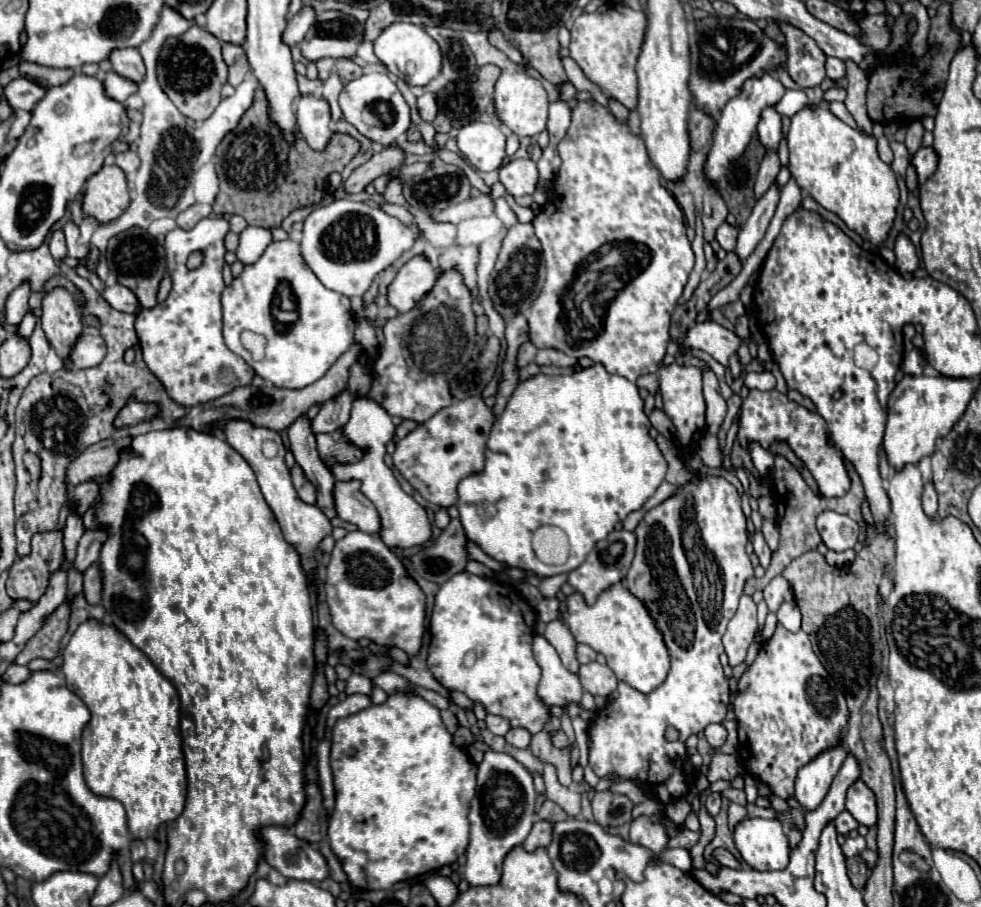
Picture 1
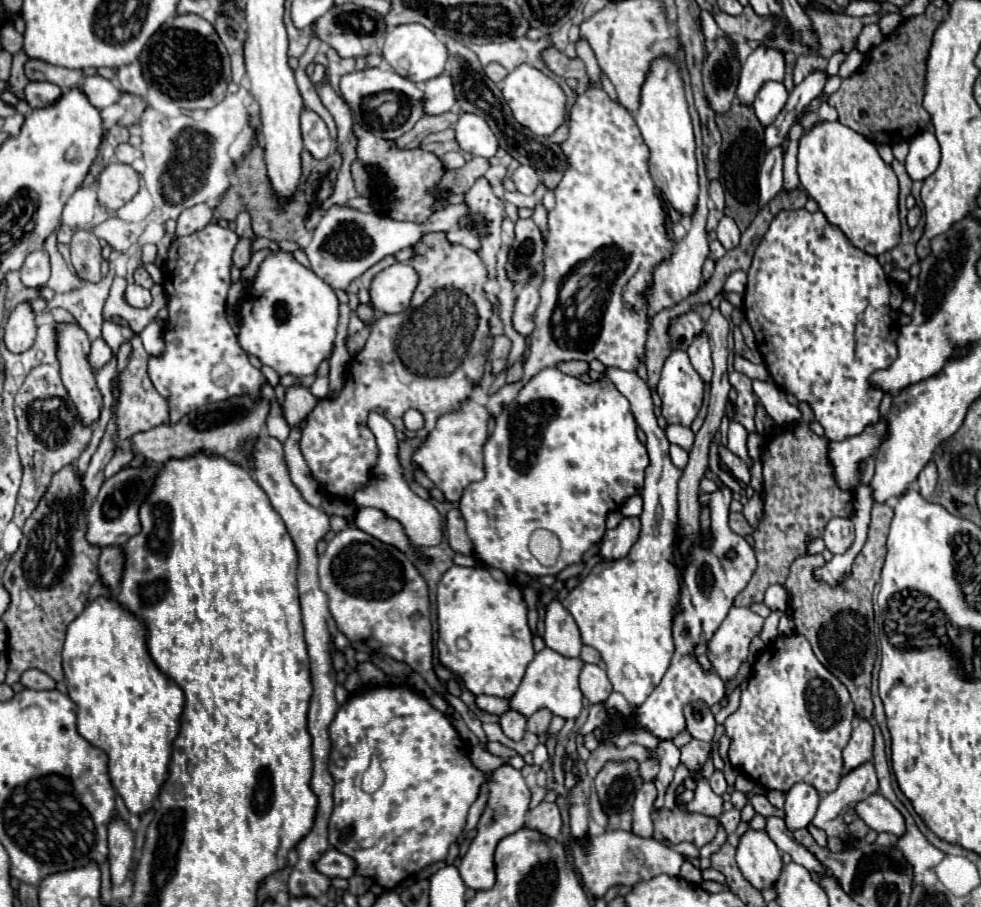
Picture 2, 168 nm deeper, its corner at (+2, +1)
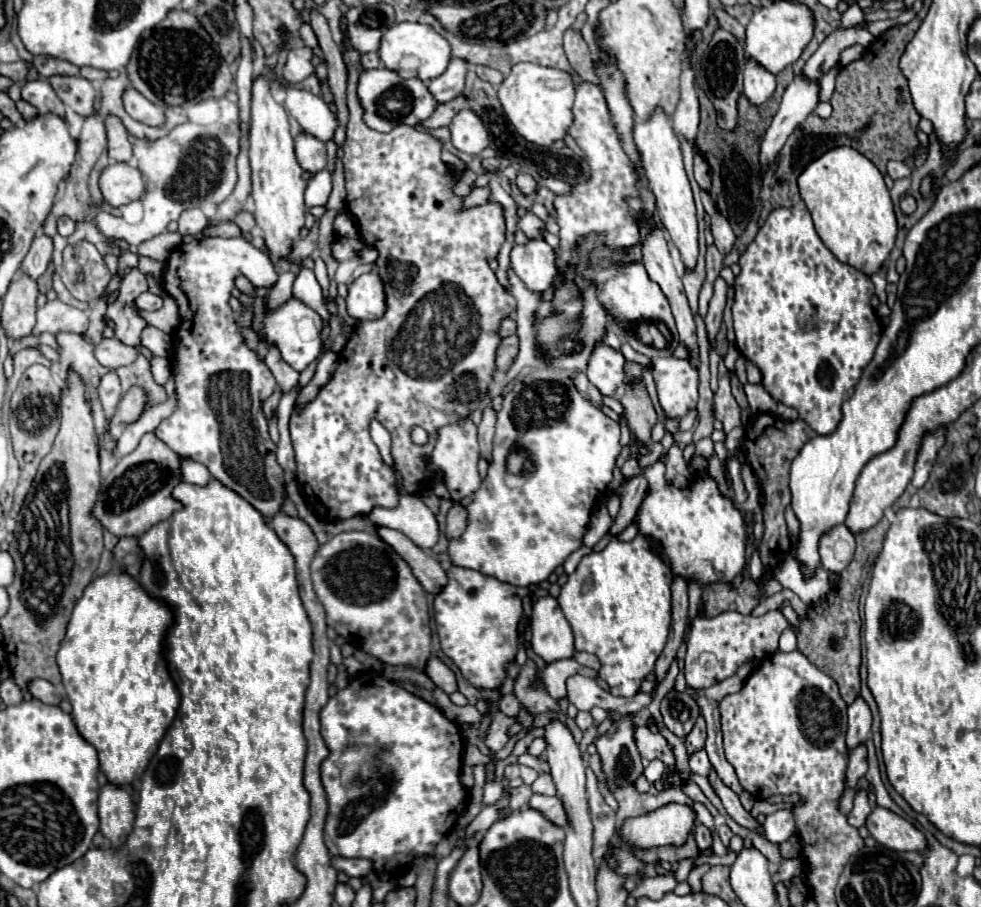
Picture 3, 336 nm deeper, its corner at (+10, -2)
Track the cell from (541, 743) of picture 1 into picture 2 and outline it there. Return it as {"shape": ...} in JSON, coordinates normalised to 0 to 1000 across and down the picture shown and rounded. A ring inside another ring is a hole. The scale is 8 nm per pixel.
{"shape":[[[550,782],[550,786],[544,786],[542,791],[538,791],[538,806],[546,810],[557,808],[561,793],[563,793],[563,786],[559,786],[559,782]]]}

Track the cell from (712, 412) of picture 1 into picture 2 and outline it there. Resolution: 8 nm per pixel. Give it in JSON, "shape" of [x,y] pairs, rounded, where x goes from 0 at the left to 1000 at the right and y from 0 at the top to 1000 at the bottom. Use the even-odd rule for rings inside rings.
{"shape":[[[714,367],[714,372],[709,372],[709,376],[705,376],[705,380],[701,383],[703,398],[705,398],[707,407],[712,409],[712,413],[718,420],[726,418],[726,394],[724,394],[724,385],[726,385],[726,378],[724,378],[724,374],[722,374],[720,367]]]}

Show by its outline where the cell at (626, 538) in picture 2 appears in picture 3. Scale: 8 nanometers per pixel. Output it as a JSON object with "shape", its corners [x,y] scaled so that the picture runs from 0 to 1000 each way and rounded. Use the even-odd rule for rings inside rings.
{"shape":[[[648,525],[634,536],[634,558],[632,558],[632,564],[622,580],[624,591],[630,591],[638,580],[642,580],[646,576],[648,564],[656,551],[659,538],[661,538],[661,531],[654,525]]]}

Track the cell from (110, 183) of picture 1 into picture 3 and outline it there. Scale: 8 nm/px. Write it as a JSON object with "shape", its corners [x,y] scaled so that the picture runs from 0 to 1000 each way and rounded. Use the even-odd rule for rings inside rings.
{"shape":[[[112,181],[102,192],[102,209],[106,223],[112,227],[124,227],[141,221],[147,212],[147,198],[143,190],[130,181]]]}

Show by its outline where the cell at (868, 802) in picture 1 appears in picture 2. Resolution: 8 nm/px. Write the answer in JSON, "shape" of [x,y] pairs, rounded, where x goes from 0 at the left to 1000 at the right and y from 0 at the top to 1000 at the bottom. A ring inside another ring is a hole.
{"shape":[[[891,874],[883,883],[873,888],[875,899],[883,905],[883,910],[891,916],[903,916],[913,923],[919,923],[924,918],[924,905],[919,896],[897,874]]]}

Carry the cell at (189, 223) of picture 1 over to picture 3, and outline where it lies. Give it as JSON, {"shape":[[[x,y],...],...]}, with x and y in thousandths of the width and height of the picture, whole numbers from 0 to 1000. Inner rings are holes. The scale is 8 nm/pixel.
{"shape":[[[192,229],[181,240],[181,258],[188,260],[204,260],[212,249],[212,240],[206,236],[204,229]]]}

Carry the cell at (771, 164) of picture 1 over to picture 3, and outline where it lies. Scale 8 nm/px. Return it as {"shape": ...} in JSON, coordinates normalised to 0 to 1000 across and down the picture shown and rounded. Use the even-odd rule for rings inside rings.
{"shape":[[[871,29],[864,33],[852,33],[850,37],[846,37],[836,53],[826,62],[826,66],[822,68],[818,84],[822,88],[836,88],[848,73],[852,73],[854,62],[860,53],[869,51],[869,49],[879,49],[879,51],[887,51],[891,44],[891,40],[879,31],[879,29]]]}

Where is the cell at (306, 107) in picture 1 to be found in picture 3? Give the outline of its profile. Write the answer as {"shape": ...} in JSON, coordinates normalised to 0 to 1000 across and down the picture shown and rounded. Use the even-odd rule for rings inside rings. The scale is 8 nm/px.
{"shape":[[[308,143],[300,152],[300,163],[302,163],[302,174],[310,187],[314,187],[318,192],[330,187],[330,183],[334,179],[334,170],[332,170],[332,161],[328,154],[324,154],[318,148]]]}

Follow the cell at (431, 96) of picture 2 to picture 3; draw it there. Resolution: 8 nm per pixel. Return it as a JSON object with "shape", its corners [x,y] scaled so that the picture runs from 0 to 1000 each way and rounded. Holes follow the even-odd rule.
{"shape":[[[461,64],[455,79],[436,90],[436,99],[444,108],[446,115],[455,115],[455,112],[463,110],[471,101],[475,77],[477,77],[477,68]]]}

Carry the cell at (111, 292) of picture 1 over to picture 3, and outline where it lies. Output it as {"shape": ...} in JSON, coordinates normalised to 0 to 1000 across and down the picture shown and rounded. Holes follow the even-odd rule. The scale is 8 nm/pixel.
{"shape":[[[145,322],[137,331],[137,335],[145,342],[161,342],[161,340],[165,340],[165,329],[161,329],[159,324],[153,324],[153,322]]]}

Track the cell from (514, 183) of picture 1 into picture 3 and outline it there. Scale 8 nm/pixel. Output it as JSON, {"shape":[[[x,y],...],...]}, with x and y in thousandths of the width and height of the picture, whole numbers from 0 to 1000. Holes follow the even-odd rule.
{"shape":[[[530,190],[528,196],[526,196],[526,205],[528,205],[530,212],[534,212],[534,214],[542,214],[542,212],[546,209],[546,198],[544,198],[542,194]]]}

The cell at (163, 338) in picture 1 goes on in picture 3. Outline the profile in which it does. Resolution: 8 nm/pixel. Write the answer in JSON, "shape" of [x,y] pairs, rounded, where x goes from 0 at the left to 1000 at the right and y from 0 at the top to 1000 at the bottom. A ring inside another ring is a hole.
{"shape":[[[249,260],[198,262],[179,271],[179,276],[171,282],[165,302],[165,318],[179,331],[183,346],[183,357],[175,368],[175,412],[179,421],[181,445],[175,459],[163,465],[163,470],[159,472],[159,481],[186,505],[196,505],[208,512],[220,529],[243,542],[263,564],[267,564],[271,573],[275,573],[277,564],[281,564],[281,560],[287,560],[290,551],[290,520],[281,509],[281,490],[277,490],[273,481],[273,465],[267,454],[267,443],[279,432],[281,419],[273,404],[261,395],[261,388],[249,379],[249,373],[245,370],[239,355],[232,329],[234,320],[239,318],[239,307],[243,302],[249,302],[263,318],[273,318],[283,309],[283,302],[273,280],[259,273]]]}

